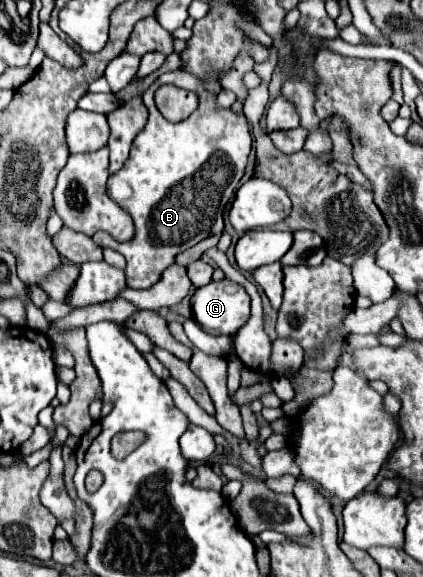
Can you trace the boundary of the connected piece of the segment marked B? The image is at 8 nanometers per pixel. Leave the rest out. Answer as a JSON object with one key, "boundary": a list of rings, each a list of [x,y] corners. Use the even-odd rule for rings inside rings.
{"boundary":[[[183,71],[161,75],[143,95],[149,109],[145,129],[135,137],[131,155],[121,171],[109,177],[109,197],[125,209],[133,223],[135,235],[131,241],[115,241],[109,233],[95,233],[93,241],[101,247],[111,247],[127,259],[127,287],[149,289],[163,271],[175,263],[175,255],[193,247],[211,235],[211,227],[223,231],[223,209],[235,195],[241,177],[245,175],[253,137],[247,119],[231,109],[219,109],[215,95],[207,93],[201,81]],[[163,83],[175,83],[199,95],[199,107],[189,119],[181,123],[167,121],[157,109],[155,89]]]}

